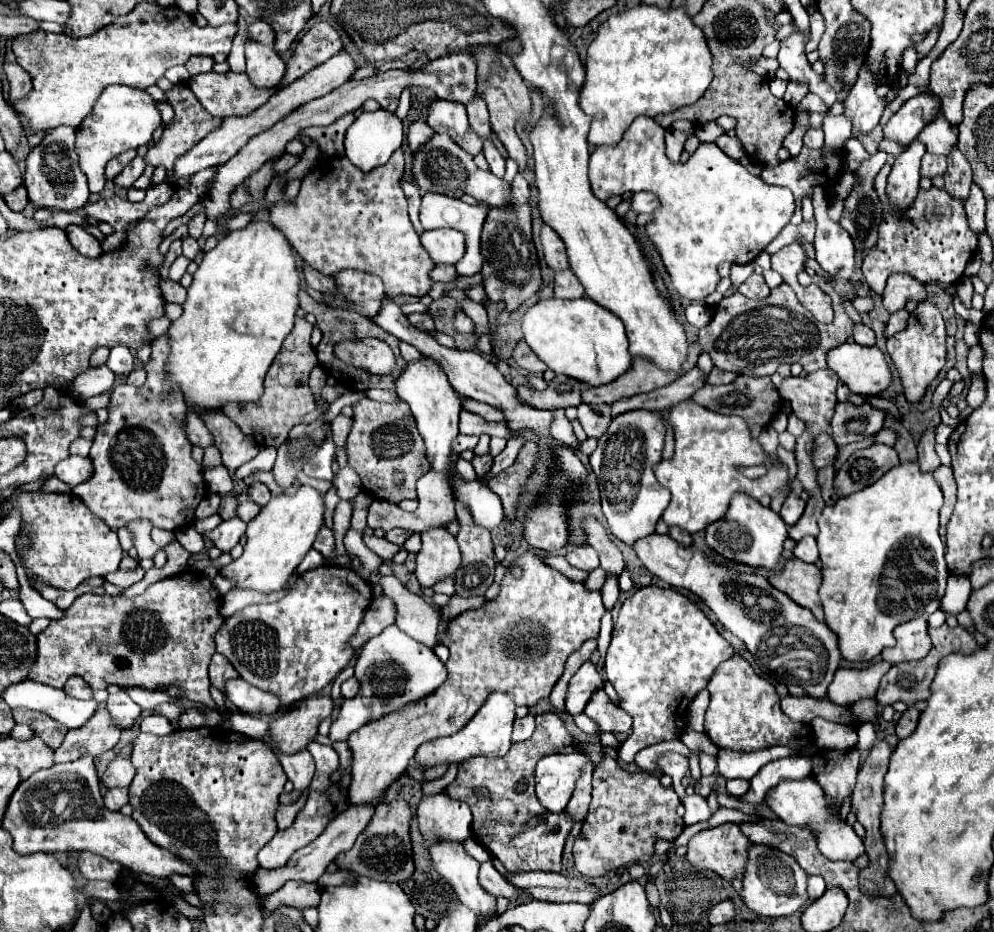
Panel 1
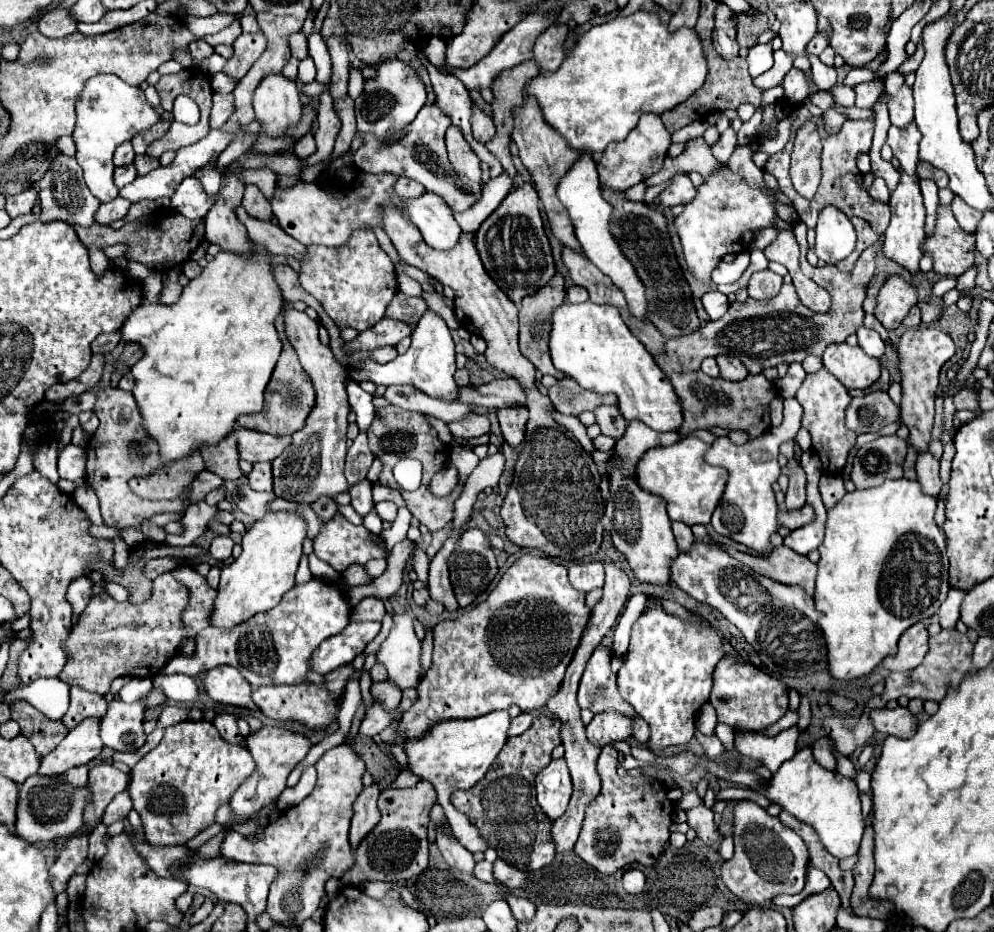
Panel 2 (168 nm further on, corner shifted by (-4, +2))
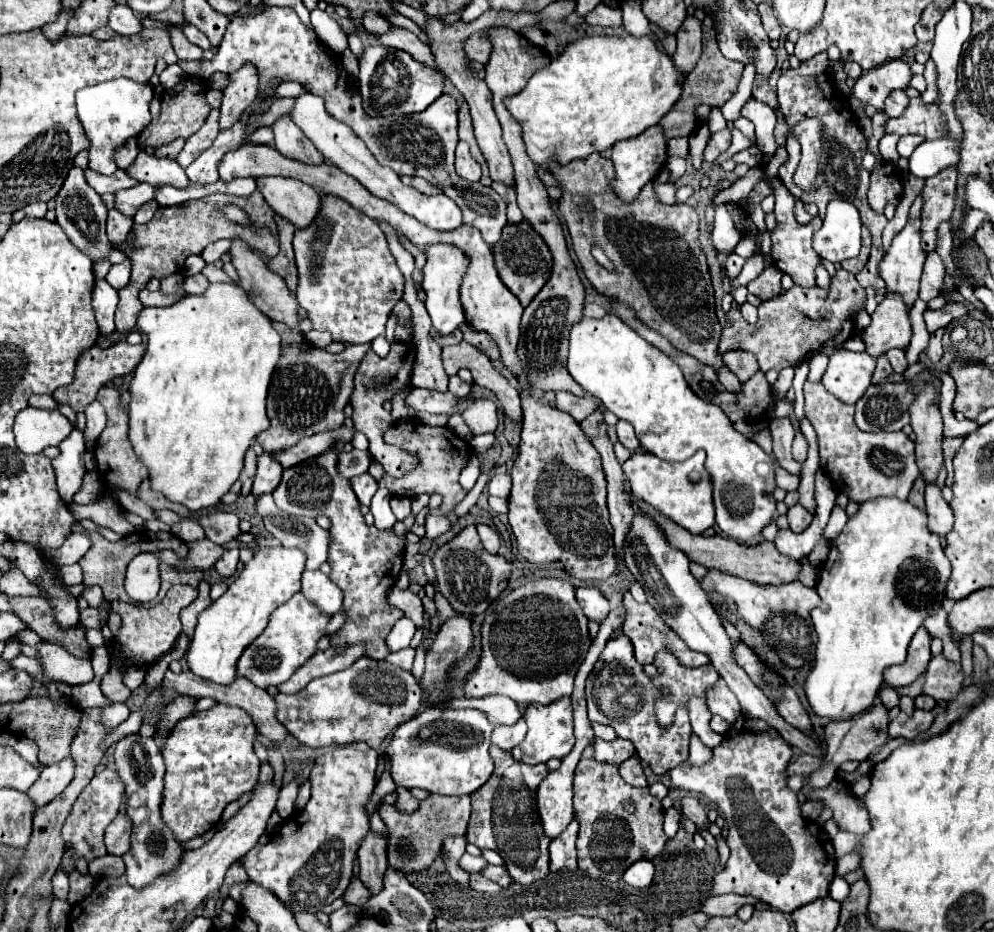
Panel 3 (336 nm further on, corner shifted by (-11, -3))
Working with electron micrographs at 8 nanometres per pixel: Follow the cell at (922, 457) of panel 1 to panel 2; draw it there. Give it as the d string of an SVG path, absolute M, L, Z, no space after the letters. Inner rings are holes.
M929 451L919 453L917 459L917 481L921 483L923 491L927 495L939 495L941 489L941 477L939 477L939 459L933 457Z

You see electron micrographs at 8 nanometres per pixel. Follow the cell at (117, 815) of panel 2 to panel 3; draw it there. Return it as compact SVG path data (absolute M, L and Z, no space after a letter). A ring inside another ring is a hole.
M120 812L112 820L112 824L106 828L106 838L104 838L108 854L122 856L122 854L128 852L128 848L130 848L130 828L132 828L132 824L126 818L124 812Z

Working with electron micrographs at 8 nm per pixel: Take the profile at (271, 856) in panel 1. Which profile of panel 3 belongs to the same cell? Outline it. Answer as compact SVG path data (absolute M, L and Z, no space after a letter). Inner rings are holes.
M336 746L320 750L314 760L314 768L310 772L312 798L306 804L306 808L302 812L294 812L284 822L282 830L268 844L256 844L242 858L250 880L270 888L294 912L300 912L300 910L318 912L318 910L322 910L322 906L332 904L336 898L340 898L350 884L356 852L358 852L366 832L370 830L366 802L370 800L370 794L374 790L376 762L378 762L376 750L360 752L360 750L336 748Z

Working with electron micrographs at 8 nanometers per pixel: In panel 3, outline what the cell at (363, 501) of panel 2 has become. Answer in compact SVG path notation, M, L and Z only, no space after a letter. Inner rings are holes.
M364 472L364 474L360 474L360 476L350 478L350 484L352 484L352 488L354 488L360 504L370 506L370 500L372 500L374 492L378 490L378 482L376 482L368 472Z

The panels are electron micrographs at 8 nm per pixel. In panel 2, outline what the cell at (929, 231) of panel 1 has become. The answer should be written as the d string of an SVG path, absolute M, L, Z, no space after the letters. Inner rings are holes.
M951 205L937 207L935 231L925 237L923 255L933 259L933 271L945 277L959 277L973 267L975 235L961 231Z

